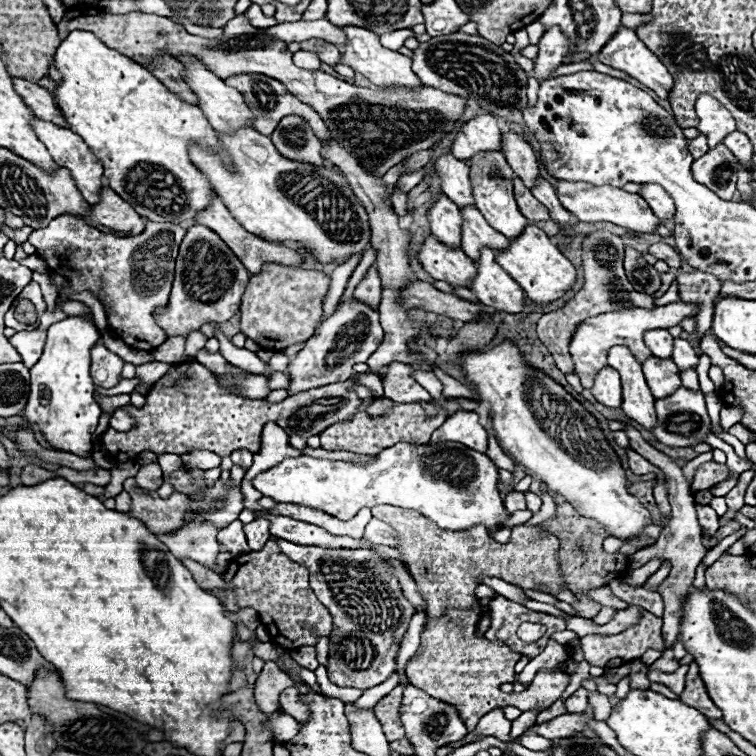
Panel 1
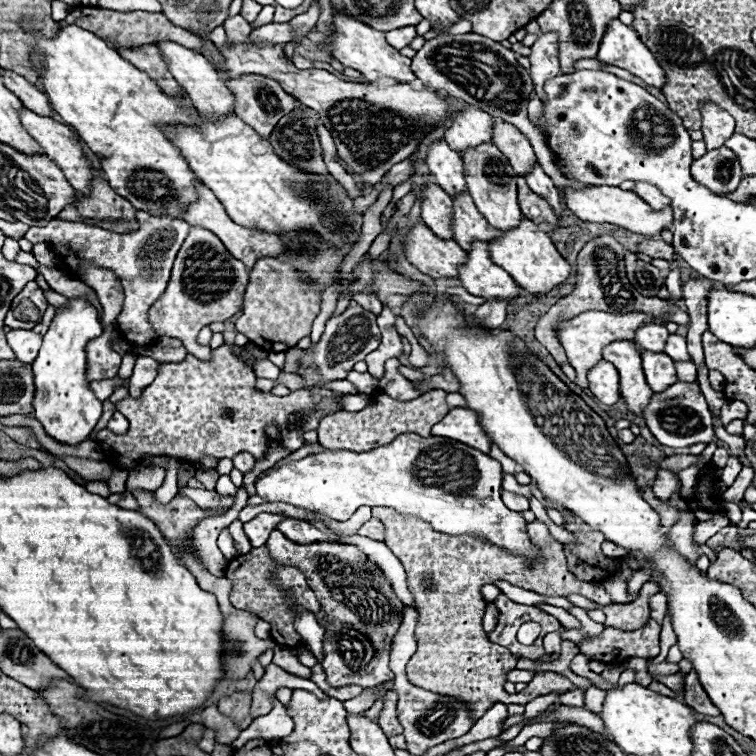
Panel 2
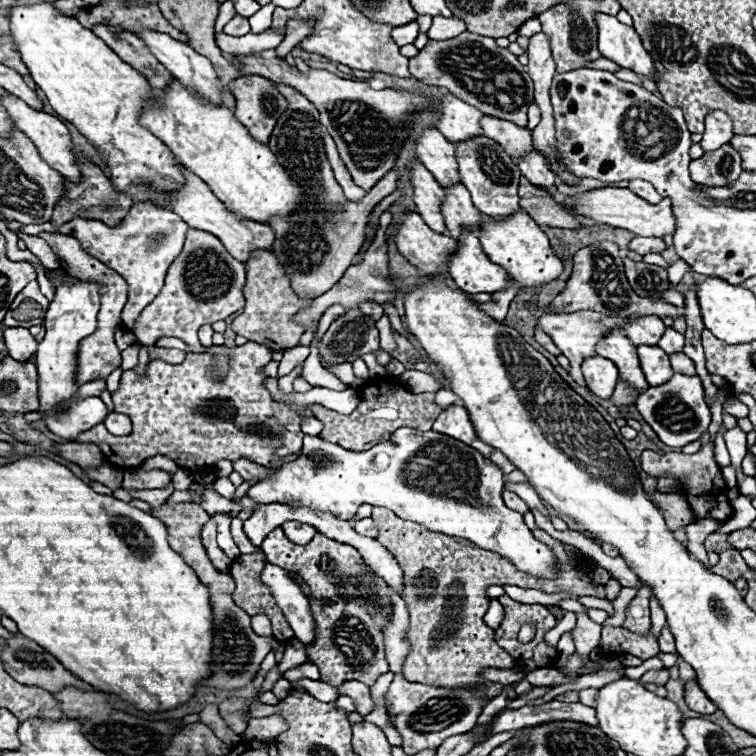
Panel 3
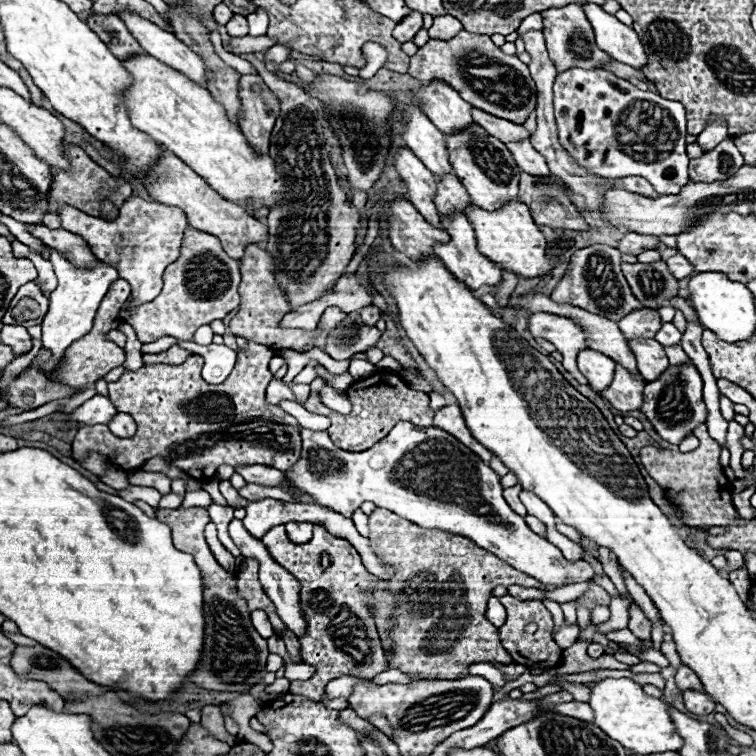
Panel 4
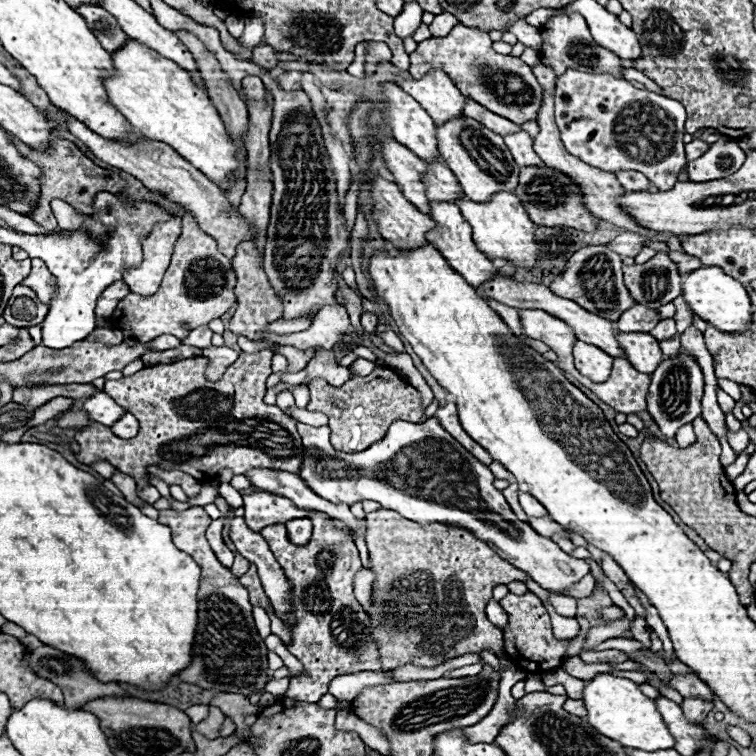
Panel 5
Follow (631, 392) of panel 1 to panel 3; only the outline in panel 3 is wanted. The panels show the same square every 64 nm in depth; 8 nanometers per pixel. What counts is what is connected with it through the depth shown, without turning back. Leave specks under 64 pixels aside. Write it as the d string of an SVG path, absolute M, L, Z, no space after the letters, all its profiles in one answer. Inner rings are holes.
M608 330L608 334L596 344L596 354L616 362L622 378L628 384L636 386L640 392L648 388L648 382L644 380L644 374L640 370L636 346L620 330Z

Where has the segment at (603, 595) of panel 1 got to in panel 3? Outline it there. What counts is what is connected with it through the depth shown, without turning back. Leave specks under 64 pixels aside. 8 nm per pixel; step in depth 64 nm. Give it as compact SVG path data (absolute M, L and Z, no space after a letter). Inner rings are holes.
M374 508L372 520L378 526L376 540L398 560L404 572L402 598L410 614L410 628L406 632L410 652L402 664L402 674L406 676L406 680L444 688L484 682L488 700L500 694L502 686L484 680L480 676L480 668L511 669L516 660L498 646L498 642L494 640L494 630L484 624L484 614L488 606L488 586L508 584L520 588L536 588L550 594L568 590L574 596L596 596L594 582L580 582L570 562L566 560L562 544L540 528L534 530L534 536L540 538L540 542L550 544L558 558L560 578L556 582L532 578L530 574L516 570L512 562L500 558L500 554L496 552L480 550L476 544L464 538L452 538L446 534L430 532L416 522L398 518L390 510Z

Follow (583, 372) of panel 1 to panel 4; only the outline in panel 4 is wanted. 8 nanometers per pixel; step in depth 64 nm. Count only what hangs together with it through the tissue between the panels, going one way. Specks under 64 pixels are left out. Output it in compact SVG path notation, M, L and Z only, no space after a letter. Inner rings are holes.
M534 312L528 316L528 330L534 338L544 338L550 344L554 344L556 350L562 354L562 366L580 384L588 386L588 382L576 368L576 354L580 352L580 348L586 348L586 342L582 330L576 324L572 324L572 320L556 314Z

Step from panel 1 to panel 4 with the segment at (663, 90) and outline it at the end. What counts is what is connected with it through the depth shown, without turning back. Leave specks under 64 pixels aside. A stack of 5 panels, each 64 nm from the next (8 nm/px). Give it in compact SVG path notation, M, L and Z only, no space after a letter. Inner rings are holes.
M586 2L584 4L584 14L590 20L594 34L596 34L596 44L600 50L612 54L612 60L618 60L622 64L642 68L646 60L646 52L642 42L638 42L638 34L622 24L616 16L604 12L598 4Z

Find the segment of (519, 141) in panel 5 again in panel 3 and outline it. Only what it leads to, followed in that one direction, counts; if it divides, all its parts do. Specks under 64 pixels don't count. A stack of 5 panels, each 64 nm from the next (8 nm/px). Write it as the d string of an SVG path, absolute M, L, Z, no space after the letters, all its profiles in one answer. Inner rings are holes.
M530 150L530 152L526 152L524 156L520 156L518 168L520 168L520 172L522 172L532 184L544 186L546 190L552 190L552 194L556 194L556 188L554 188L554 178L556 178L556 176L554 176L552 170L548 168L546 158L544 158L540 152Z

